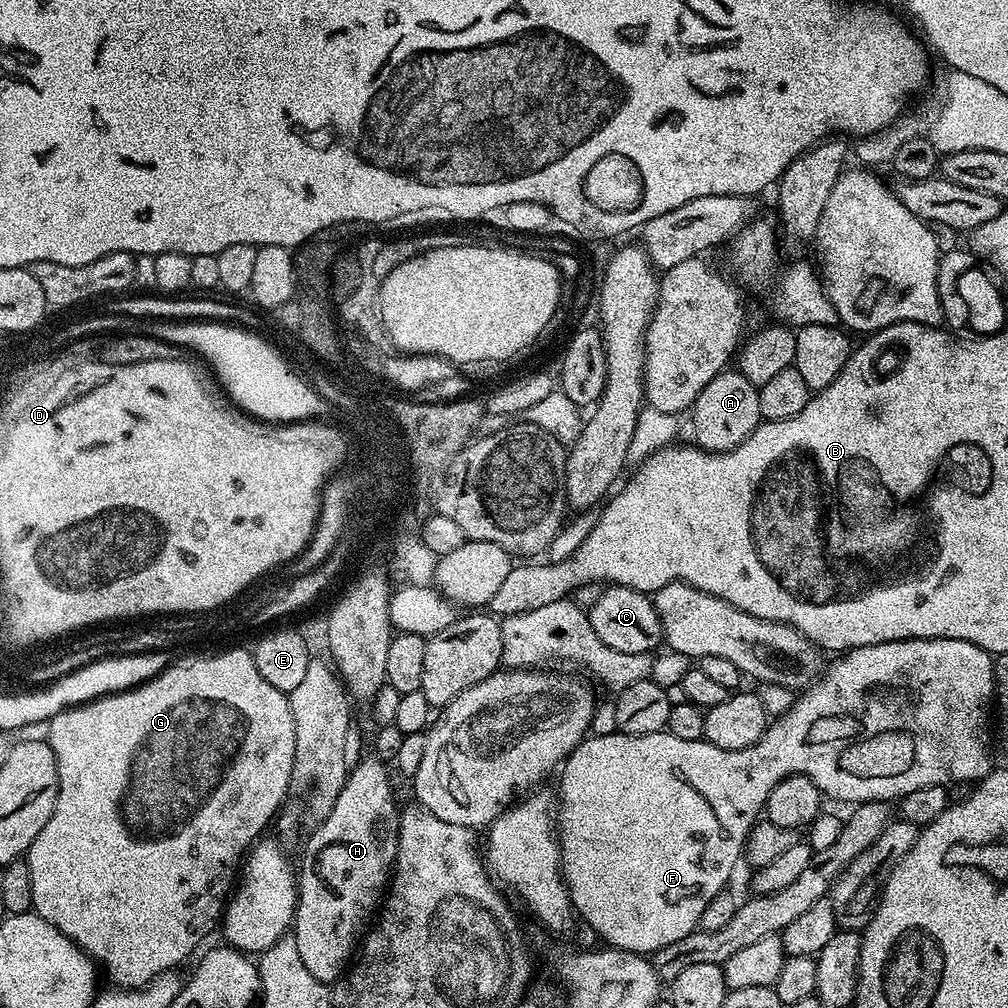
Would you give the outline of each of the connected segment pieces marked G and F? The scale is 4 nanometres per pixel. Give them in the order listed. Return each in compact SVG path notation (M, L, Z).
M229 647L228 651L219 652L219 660L207 661L203 658L200 664L172 668L164 680L156 680L156 684L148 684L148 688L132 692L132 696L116 696L116 700L104 700L104 704L96 704L96 708L88 708L82 702L77 708L56 712L47 721L47 728L46 739L54 750L60 789L56 792L56 805L50 814L50 822L38 830L38 838L34 838L26 853L33 909L39 916L46 918L46 922L62 930L66 938L70 938L95 961L103 975L105 972L116 983L113 985L117 989L144 988L163 972L179 969L179 964L215 928L217 931L218 921L226 907L226 897L237 879L238 869L246 853L265 835L264 827L268 823L269 827L277 819L282 808L280 803L288 788L290 792L292 784L296 739L290 702L285 693L270 686L270 682L258 674L258 666L251 651Z
M895 640L874 646L849 648L842 658L837 660L840 661L833 668L831 665L811 688L797 695L790 711L769 723L764 737L753 748L722 750L705 739L686 742L686 738L674 738L674 734L667 730L645 736L627 736L625 732L612 730L609 731L609 736L589 735L568 755L558 772L558 839L562 880L579 919L581 916L604 939L601 941L605 945L627 952L655 954L666 946L680 944L686 934L697 931L699 924L696 923L703 918L704 911L712 904L712 899L727 886L736 863L741 863L748 831L765 811L768 796L774 786L778 786L778 782L782 782L784 777L789 775L788 752L812 752L810 775L814 786L818 786L818 790L827 799L829 796L832 800L841 800L842 803L848 804L847 806L865 804L871 800L896 802L914 790L922 790L922 786L948 786L951 785L951 780L956 784L962 783L963 780L979 782L993 771L992 748L988 745L988 707L993 707L996 686L993 653L965 640Z

